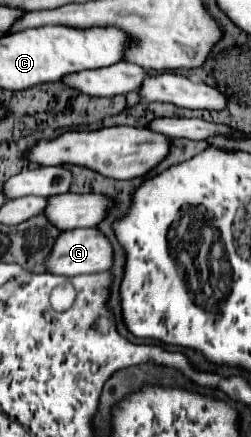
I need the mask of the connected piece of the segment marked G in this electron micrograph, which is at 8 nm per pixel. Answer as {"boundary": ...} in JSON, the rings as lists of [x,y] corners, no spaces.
{"boundary":[[[76,228],[60,232],[48,258],[46,272],[56,276],[96,274],[112,264],[112,246],[96,228]]]}

